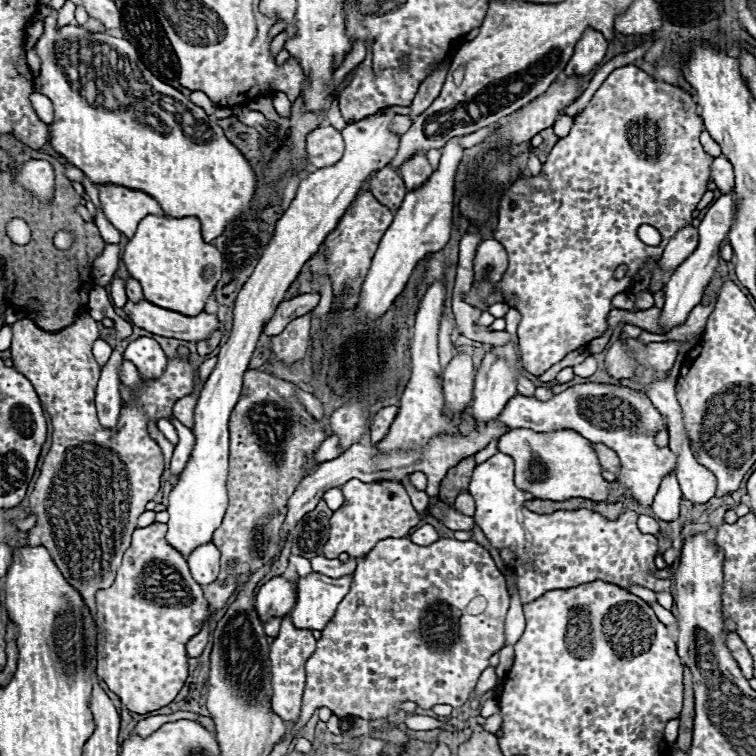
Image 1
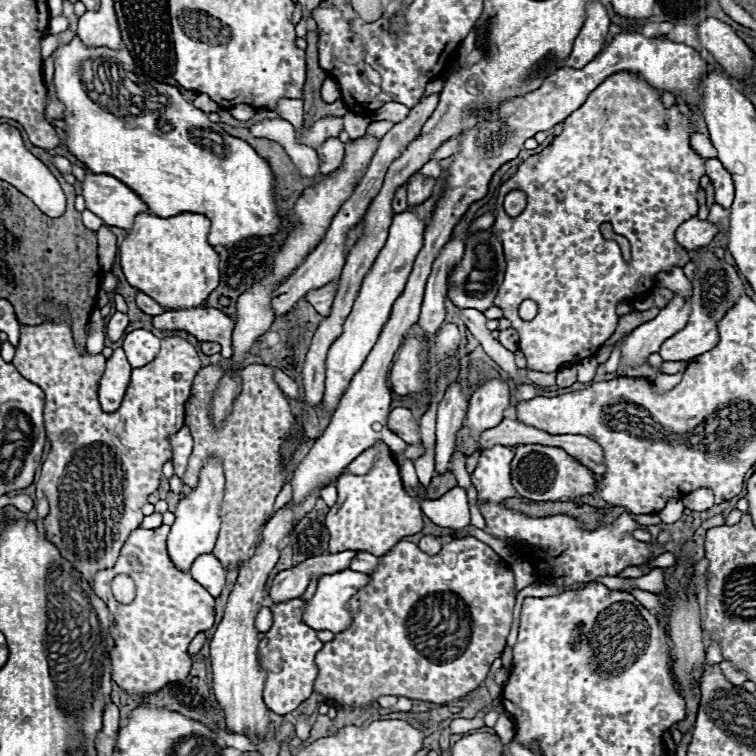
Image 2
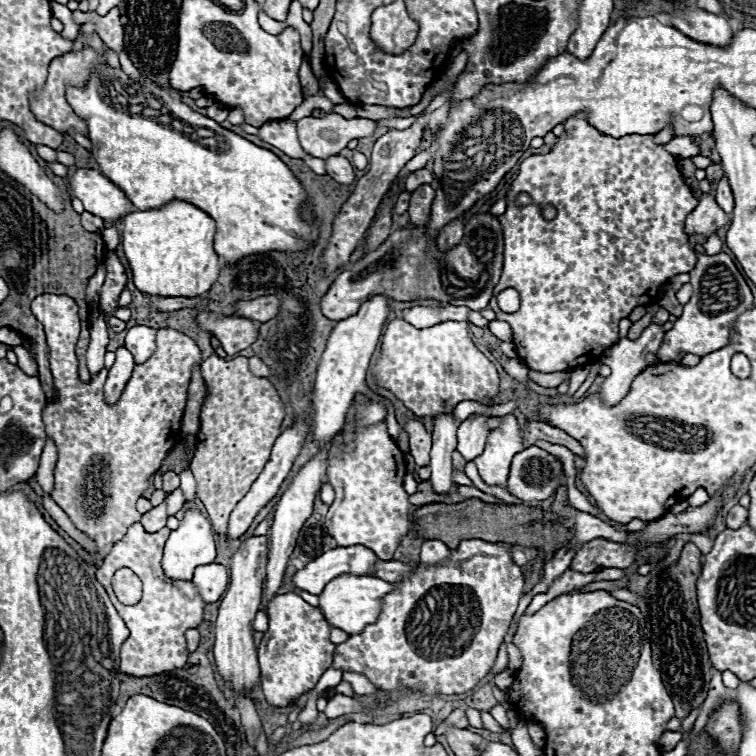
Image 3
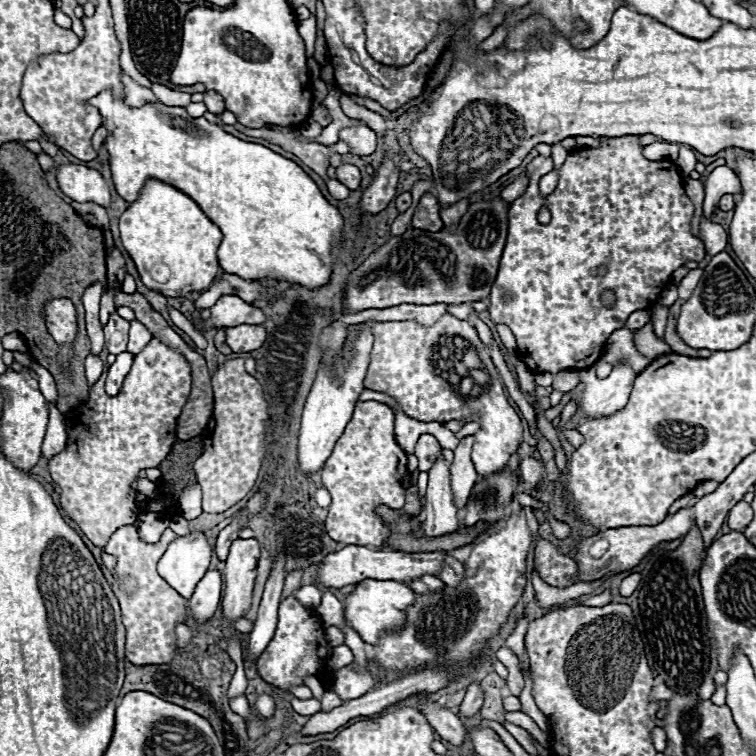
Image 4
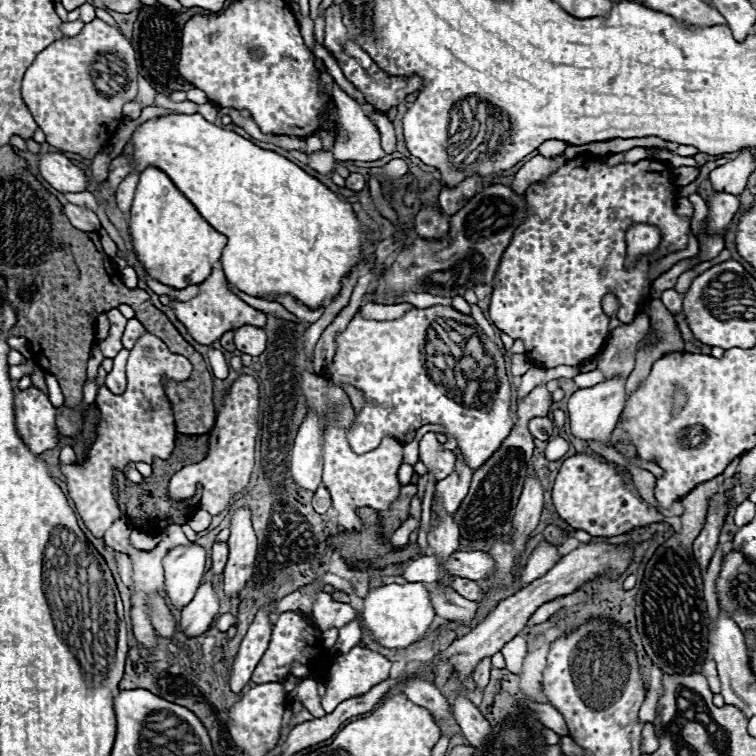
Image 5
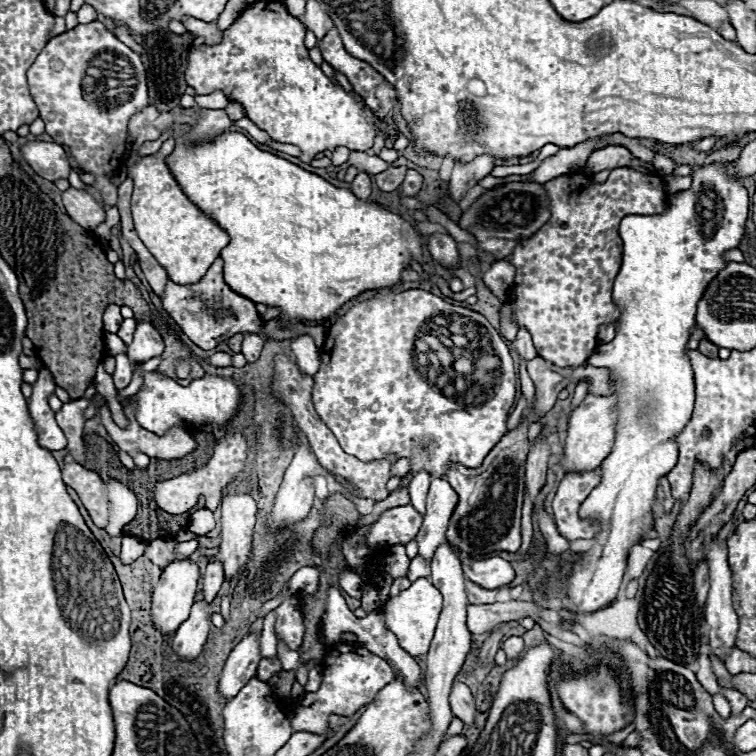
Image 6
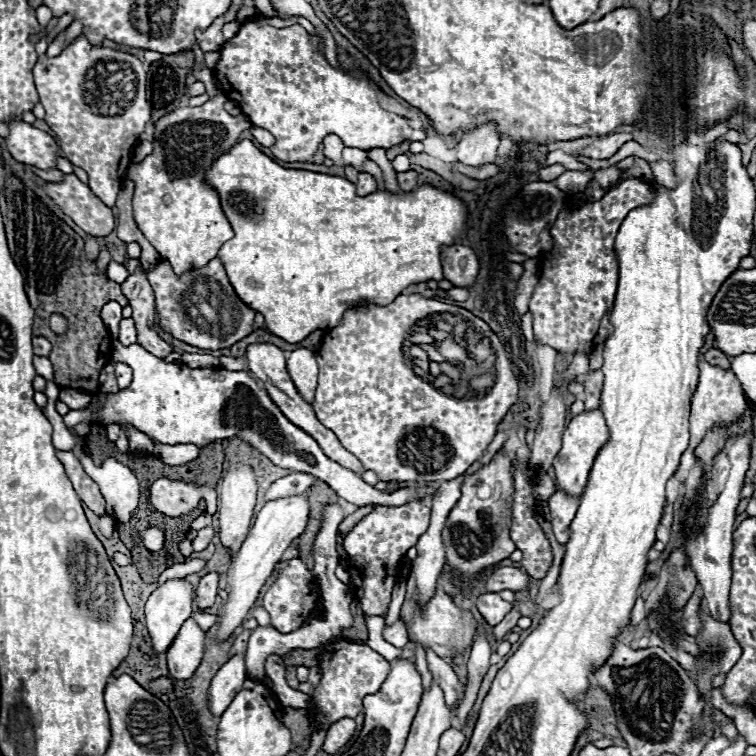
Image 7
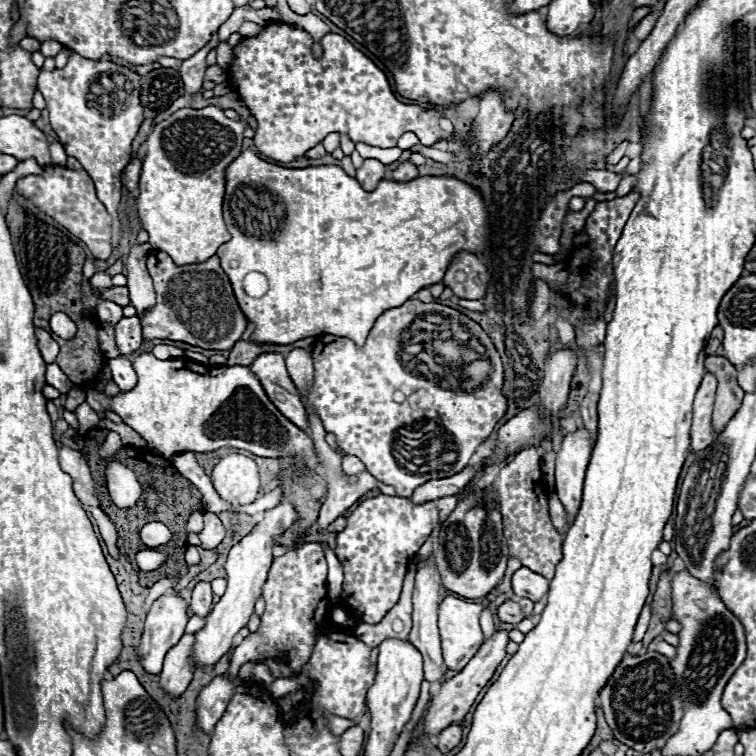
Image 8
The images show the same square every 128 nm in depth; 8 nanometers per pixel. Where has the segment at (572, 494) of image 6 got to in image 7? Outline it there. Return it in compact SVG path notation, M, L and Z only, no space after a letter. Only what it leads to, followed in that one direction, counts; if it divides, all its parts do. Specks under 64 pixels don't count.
M556 490L556 494L552 494L548 500L548 508L552 514L552 532L560 544L568 542L568 532L570 532L568 528L576 516L578 504L580 498L570 498L562 490Z

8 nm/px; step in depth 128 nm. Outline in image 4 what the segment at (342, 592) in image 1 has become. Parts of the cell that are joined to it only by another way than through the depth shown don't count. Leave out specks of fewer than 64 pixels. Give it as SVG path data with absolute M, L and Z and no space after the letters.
M362 580L358 582L356 590L346 596L344 612L348 624L362 636L366 644L376 646L380 636L390 630L400 630L408 622L406 610L416 604L416 594L410 586L396 582L396 580Z

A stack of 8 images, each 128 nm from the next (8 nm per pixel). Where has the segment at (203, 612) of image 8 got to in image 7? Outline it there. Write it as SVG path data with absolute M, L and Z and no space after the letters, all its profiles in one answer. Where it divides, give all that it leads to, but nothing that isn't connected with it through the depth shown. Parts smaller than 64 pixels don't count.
M210 572L200 580L200 584L198 584L196 592L194 592L194 602L196 602L198 610L206 610L206 608L210 608L214 604L216 590L218 590L218 574Z

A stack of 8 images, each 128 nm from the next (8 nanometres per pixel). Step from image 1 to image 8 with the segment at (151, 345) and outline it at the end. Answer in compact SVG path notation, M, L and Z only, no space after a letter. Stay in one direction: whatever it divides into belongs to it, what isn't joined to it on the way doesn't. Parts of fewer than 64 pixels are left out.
M132 316L132 318L122 318L116 324L116 344L122 356L130 356L134 354L140 344L142 344L142 326L140 326L140 318Z

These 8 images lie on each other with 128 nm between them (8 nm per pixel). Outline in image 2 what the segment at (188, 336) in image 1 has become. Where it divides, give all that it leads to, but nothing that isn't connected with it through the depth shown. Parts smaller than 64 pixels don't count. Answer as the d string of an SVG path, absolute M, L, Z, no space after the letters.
M184 308L168 310L154 316L154 328L158 330L186 330L200 342L218 342L221 355L232 358L232 332L234 320L216 308Z

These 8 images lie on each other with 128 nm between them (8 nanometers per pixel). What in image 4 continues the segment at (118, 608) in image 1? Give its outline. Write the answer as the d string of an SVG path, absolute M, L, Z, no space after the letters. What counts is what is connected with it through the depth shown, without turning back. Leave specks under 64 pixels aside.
M134 524L128 526L120 526L112 538L108 540L108 544L104 546L106 554L114 554L118 558L116 564L116 576L132 576L138 586L136 592L132 594L124 594L124 590L112 584L112 590L120 602L122 608L122 622L126 626L126 658L136 664L136 666L144 666L144 664L166 664L174 658L174 624L176 622L186 622L188 620L188 600L182 598L166 580L162 580L162 576L156 572L156 564L162 556L162 552L168 548L168 544L172 540L176 540L176 532L166 528L160 538L160 542L156 544L146 544L138 538L138 532L128 532L128 528L136 528Z

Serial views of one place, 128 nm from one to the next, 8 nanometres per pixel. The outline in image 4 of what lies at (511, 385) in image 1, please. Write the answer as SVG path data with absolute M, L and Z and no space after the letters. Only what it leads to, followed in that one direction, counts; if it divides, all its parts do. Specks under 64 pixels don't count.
M466 436L464 440L460 440L460 444L454 450L454 462L450 464L450 486L452 486L456 508L466 506L470 490L472 490L476 478L478 478L474 464L470 460L472 442L474 442L472 436Z

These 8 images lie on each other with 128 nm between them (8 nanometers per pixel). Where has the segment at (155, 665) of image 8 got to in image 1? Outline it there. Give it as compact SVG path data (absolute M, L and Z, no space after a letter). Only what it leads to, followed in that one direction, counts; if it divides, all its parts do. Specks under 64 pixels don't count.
M390 108L372 114L360 122L348 124L342 130L344 136L344 158L334 166L320 168L308 174L296 192L296 198L290 202L288 210L276 222L276 232L270 244L264 248L262 258L258 260L256 270L248 282L238 292L234 304L234 322L228 336L228 342L220 348L218 364L210 378L206 380L200 400L194 410L194 436L196 446L192 456L178 476L178 484L168 496L168 520L166 541L172 544L184 558L192 554L194 548L212 540L212 532L222 524L226 514L228 496L226 496L226 476L228 476L228 418L242 392L242 376L248 370L252 352L268 322L268 316L276 312L278 304L284 300L288 286L300 274L302 266L318 252L320 244L332 232L346 212L346 208L356 198L362 182L376 168L384 168L396 154L398 136L388 130L394 112Z

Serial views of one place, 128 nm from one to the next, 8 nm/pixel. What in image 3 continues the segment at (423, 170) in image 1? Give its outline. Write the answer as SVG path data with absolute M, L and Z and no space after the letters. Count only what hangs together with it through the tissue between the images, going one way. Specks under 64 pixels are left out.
M424 184L412 192L408 214L410 214L410 222L414 226L426 226L428 224L432 200L434 200L434 190L430 188L430 184Z

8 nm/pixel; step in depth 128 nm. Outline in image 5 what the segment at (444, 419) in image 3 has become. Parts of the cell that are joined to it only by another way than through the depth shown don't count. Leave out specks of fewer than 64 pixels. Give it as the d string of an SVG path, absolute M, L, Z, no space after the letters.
M442 514L440 524L428 534L428 544L432 548L432 554L438 560L448 560L448 556L452 556L452 552L458 550L458 538L460 538L460 532L452 516Z

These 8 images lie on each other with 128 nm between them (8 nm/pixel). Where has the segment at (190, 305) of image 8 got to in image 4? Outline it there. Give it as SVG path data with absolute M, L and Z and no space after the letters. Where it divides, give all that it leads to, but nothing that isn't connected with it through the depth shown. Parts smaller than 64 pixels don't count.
M222 296L212 308L208 308L208 318L202 318L202 310L194 310L198 316L198 326L206 332L212 328L234 328L236 324L262 324L264 312L238 296Z

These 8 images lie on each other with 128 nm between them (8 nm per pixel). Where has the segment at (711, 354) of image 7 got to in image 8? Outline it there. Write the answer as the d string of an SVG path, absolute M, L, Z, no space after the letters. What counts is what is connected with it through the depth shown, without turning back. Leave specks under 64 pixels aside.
M706 356L706 372L712 372L718 380L712 424L716 432L722 432L724 424L738 412L744 390L738 384L736 368L724 356Z

